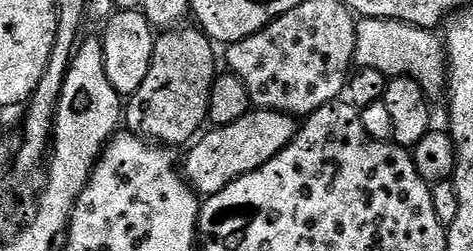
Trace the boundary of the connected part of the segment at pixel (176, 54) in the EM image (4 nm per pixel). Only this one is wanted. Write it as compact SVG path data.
M172 27L156 36L149 75L125 105L126 128L164 147L186 146L208 124L211 88L217 76L216 46L211 38L198 27L183 28Z

